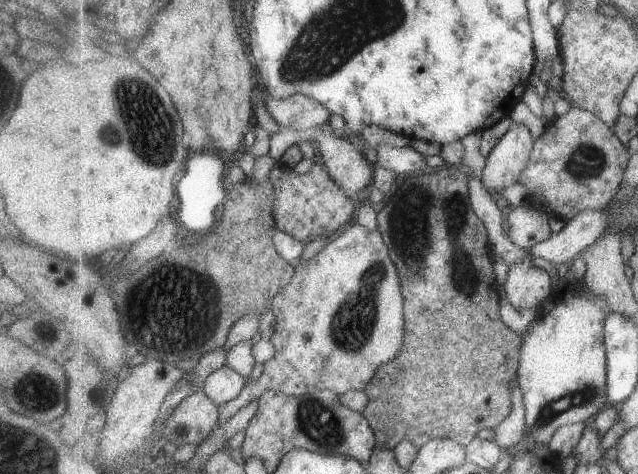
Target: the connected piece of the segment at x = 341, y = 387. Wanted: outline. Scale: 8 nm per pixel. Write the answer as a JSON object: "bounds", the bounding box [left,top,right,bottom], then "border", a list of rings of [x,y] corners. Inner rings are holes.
{"bounds":[220,222,405,424],"border":[[[356,222],[306,264],[292,262],[294,276],[273,302],[278,322],[270,340],[276,354],[237,399],[220,406],[220,424],[270,389],[295,397],[324,389],[339,396],[364,391],[377,370],[402,352],[405,296],[399,270],[379,230],[368,230]]]}

